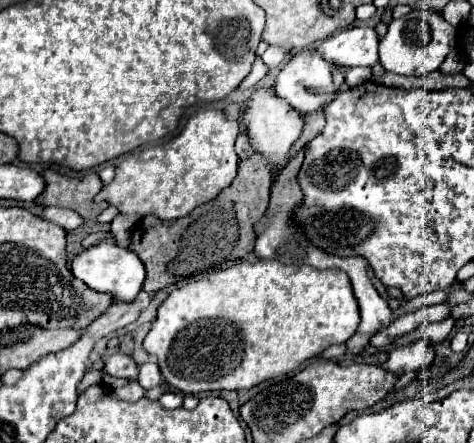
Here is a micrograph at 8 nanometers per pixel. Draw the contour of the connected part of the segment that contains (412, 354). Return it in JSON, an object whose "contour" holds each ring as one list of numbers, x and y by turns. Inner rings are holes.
{"contour":[[417,341,407,347,399,347,391,351,385,371,391,371,395,375,405,375,411,371,419,371,421,367,429,367,433,363,433,349,427,341]]}

